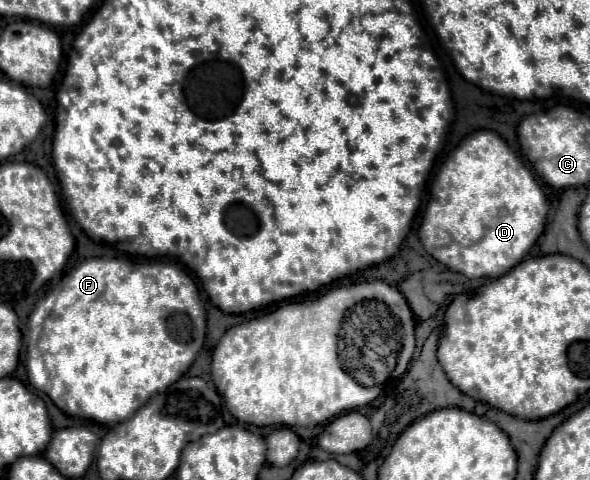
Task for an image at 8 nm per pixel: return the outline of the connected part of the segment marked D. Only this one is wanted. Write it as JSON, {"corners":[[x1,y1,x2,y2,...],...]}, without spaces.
{"corners":[[477,130,468,134,448,154,432,182,430,194,432,198,418,230,420,242,432,258,468,278,498,278,506,274,528,254,545,231,549,208,542,188,524,162,508,148,504,138,492,130]]}

